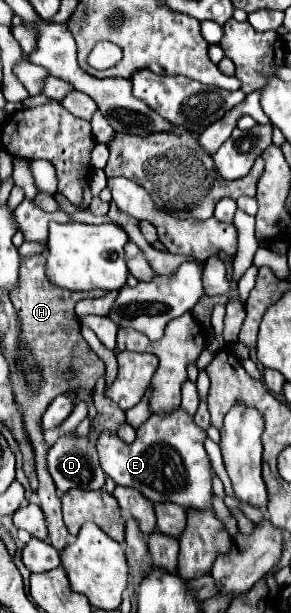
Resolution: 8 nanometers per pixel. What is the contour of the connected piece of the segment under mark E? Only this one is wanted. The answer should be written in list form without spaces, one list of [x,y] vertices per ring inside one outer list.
[[[182,410],[170,416],[150,416],[140,428],[132,444],[124,444],[118,436],[102,432],[98,438],[100,464],[106,476],[118,486],[134,488],[152,504],[172,502],[184,510],[212,510],[212,478],[216,476],[204,450],[206,432]]]

